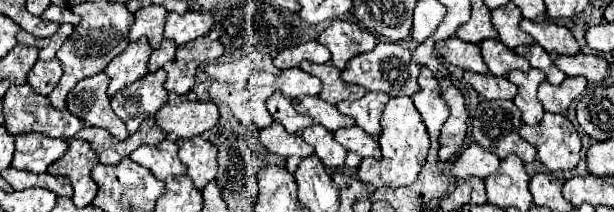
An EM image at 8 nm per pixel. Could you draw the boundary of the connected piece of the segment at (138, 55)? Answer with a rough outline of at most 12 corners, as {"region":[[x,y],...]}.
{"region":[[147,37],[131,41],[105,73],[109,97],[147,73],[151,45]]}

